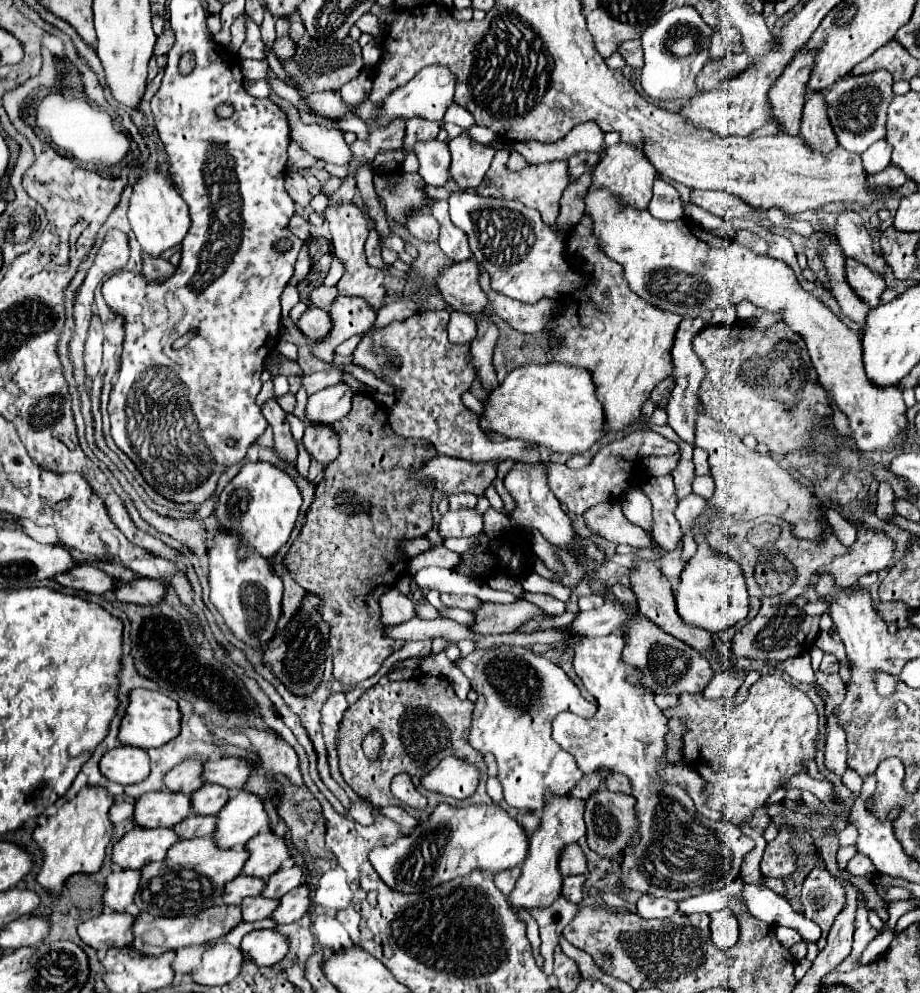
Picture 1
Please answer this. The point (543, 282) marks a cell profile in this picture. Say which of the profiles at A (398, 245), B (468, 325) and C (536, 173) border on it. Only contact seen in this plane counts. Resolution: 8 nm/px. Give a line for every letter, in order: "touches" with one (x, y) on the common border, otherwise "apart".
A: apart
B: apart
C: touches (518, 201)

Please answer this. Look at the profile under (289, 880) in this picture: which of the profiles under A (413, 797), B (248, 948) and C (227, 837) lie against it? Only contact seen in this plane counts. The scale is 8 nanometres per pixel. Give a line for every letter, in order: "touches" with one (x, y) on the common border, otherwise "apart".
A: apart
B: apart
C: apart

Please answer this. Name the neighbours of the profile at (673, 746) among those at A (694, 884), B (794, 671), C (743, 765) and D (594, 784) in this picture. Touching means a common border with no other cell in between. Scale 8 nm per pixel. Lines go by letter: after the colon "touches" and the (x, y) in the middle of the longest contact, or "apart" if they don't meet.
A: touches (666, 743)
B: apart
C: touches (684, 733)
D: apart

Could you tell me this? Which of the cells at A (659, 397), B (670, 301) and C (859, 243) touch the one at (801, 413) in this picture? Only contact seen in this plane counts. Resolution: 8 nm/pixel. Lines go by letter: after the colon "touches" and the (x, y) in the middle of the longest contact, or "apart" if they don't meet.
A: apart
B: touches (808, 354)
C: apart

